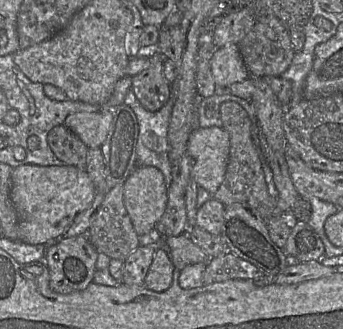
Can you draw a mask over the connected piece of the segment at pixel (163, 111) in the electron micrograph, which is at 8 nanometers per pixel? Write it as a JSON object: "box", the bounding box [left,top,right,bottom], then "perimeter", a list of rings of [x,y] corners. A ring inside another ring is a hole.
{"box":[123,90,174,187],"perimeter":[[[172,90],[169,100],[156,112],[146,110],[132,91],[127,94],[123,103],[132,108],[139,123],[137,167],[152,166],[159,169],[167,187],[172,183],[167,130],[173,103],[174,93]]]}

